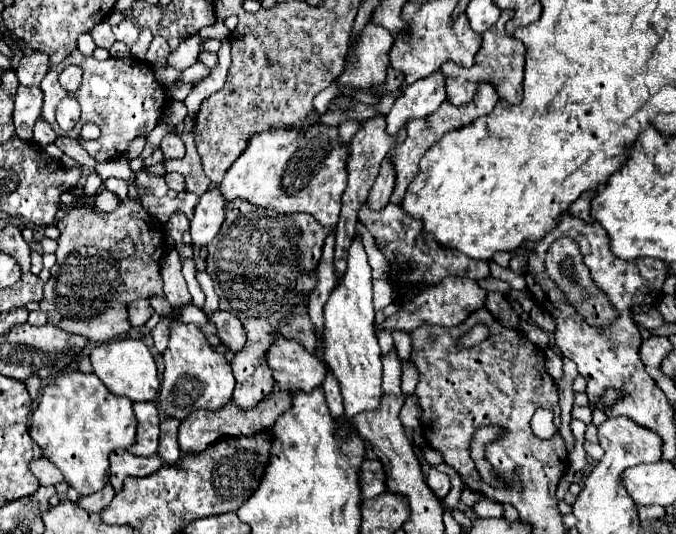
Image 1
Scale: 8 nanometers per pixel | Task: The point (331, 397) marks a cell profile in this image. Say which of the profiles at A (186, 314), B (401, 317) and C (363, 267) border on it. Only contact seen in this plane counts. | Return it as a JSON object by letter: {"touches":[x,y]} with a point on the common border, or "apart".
{"A":"apart","B":"apart","C":{"touches":[340,392]}}

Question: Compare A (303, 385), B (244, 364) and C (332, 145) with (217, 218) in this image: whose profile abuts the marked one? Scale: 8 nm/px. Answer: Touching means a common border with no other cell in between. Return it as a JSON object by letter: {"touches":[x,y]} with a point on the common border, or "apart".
{"A":"apart","B":{"touches":[220,226]},"C":{"touches":[221,194]}}

